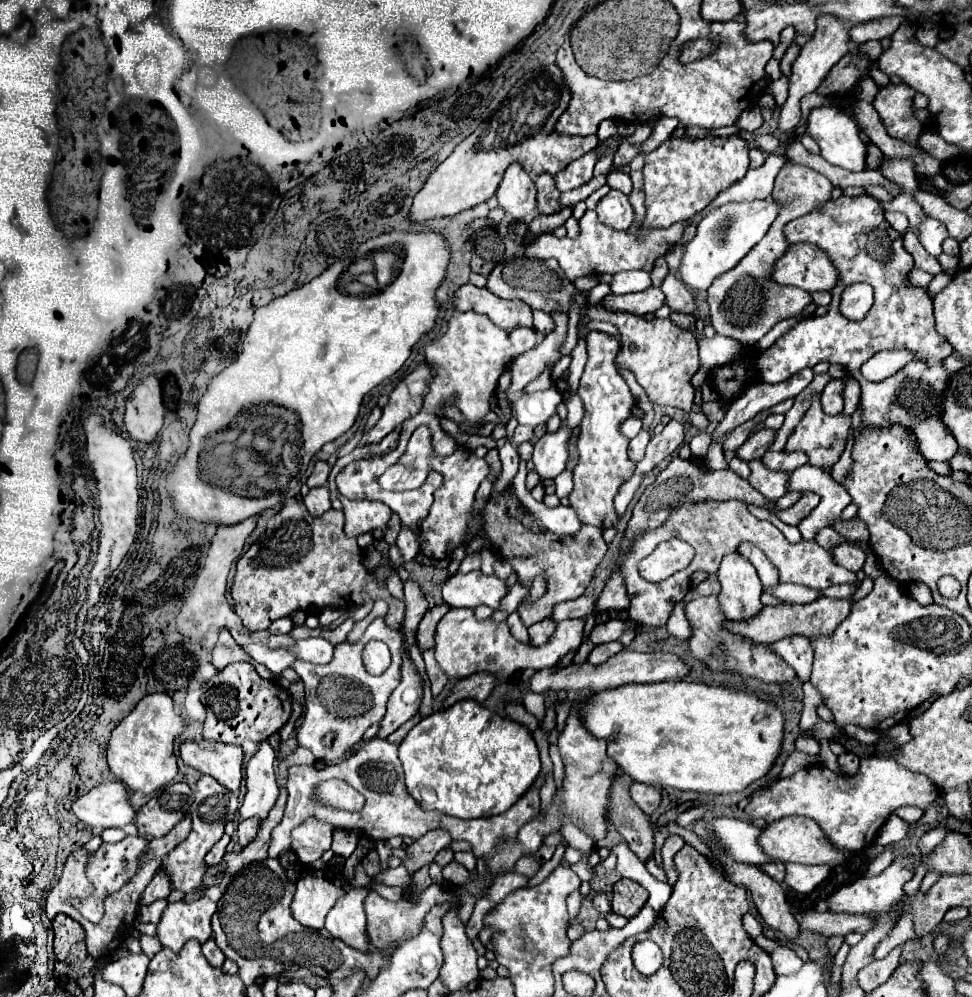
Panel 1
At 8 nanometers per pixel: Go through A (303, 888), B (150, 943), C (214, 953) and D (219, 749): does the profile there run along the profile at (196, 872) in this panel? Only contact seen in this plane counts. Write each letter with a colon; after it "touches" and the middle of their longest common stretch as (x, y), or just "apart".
A: apart
B: apart
C: apart
D: touches (219, 782)

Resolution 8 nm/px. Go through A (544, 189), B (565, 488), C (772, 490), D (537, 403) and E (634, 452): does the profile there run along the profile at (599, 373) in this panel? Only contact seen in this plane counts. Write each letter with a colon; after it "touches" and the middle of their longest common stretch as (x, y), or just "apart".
A: apart
B: touches (573, 484)
C: apart
D: apart
E: touches (627, 453)

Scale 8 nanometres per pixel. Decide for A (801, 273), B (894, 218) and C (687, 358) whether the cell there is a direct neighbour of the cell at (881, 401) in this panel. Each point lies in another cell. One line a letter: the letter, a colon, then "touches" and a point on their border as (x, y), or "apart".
A: touches (826, 254)
B: touches (891, 225)
C: apart

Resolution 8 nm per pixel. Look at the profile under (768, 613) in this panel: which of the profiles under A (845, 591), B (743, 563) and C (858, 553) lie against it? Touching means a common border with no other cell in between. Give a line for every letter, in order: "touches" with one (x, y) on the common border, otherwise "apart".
A: touches (836, 597)
B: touches (748, 617)
C: apart

